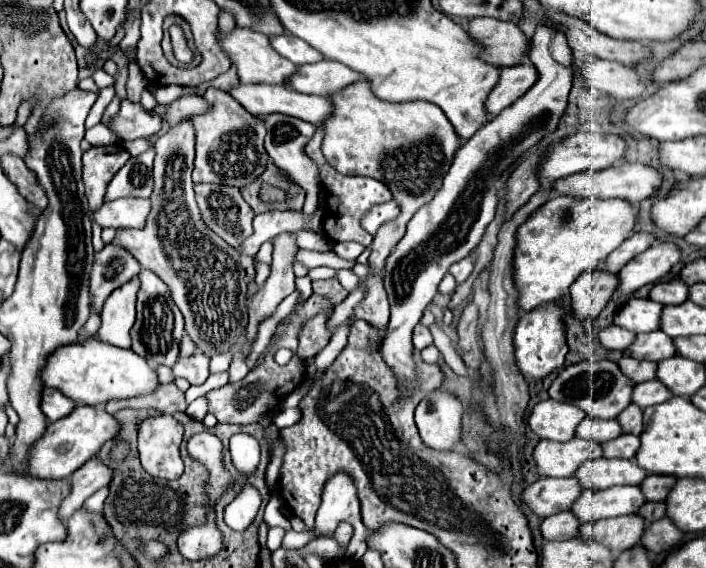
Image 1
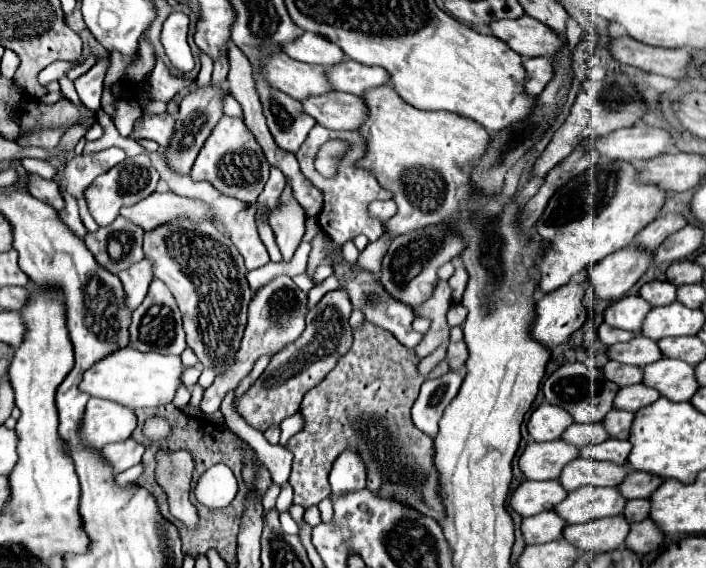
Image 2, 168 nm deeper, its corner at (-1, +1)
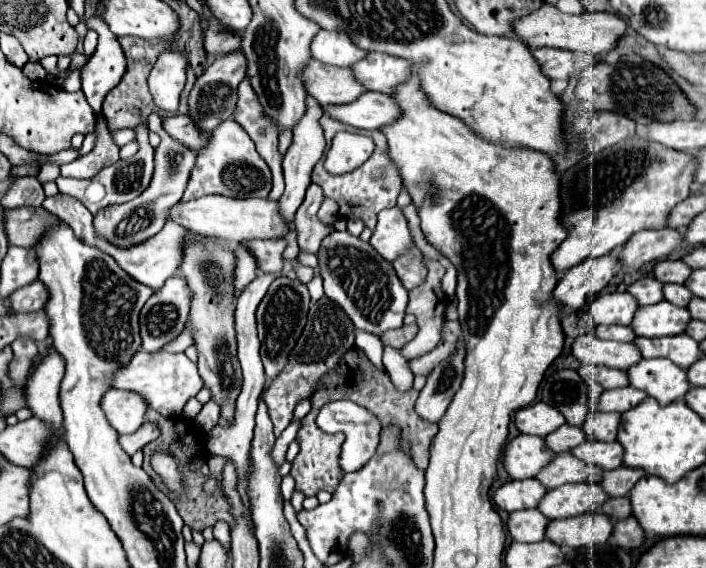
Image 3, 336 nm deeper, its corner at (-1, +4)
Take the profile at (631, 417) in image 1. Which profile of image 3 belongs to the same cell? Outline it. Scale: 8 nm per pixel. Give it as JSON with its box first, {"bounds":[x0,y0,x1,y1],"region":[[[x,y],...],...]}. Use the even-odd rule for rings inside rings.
{"bounds":[583,412,621,442],"region":[[[595,412],[589,414],[587,420],[583,422],[583,432],[587,440],[601,440],[601,442],[615,442],[617,438],[617,428],[619,428],[621,414],[611,414],[611,412]]]}

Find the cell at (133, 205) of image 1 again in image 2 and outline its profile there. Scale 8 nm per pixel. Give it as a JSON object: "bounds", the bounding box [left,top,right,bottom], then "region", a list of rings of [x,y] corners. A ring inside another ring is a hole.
{"bounds":[119,193,209,231],"region":[[[151,193],[147,199],[123,207],[119,211],[121,217],[127,217],[143,231],[151,231],[157,225],[169,223],[177,217],[191,217],[193,221],[209,219],[209,209],[201,201],[191,201],[187,197],[179,197],[175,193]]]}

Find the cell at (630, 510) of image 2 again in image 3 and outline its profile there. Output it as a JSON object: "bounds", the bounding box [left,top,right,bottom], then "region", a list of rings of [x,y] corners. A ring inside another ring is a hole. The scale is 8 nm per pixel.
{"bounds":[601,496,631,522],"region":[[[623,496],[623,498],[609,498],[605,502],[605,506],[601,508],[601,512],[605,516],[609,516],[613,522],[621,520],[621,518],[627,518],[631,516],[631,504],[629,504],[629,498]]]}

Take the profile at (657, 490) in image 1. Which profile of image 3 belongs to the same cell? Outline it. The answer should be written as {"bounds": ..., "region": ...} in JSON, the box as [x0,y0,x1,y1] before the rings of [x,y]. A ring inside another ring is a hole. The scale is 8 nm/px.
{"bounds":[597,466,645,498],"region":[[[619,466],[615,470],[603,472],[603,478],[599,480],[597,486],[601,486],[605,490],[605,494],[611,496],[611,498],[627,496],[629,490],[635,486],[635,482],[639,482],[643,476],[645,476],[645,472],[639,470],[639,468]]]}

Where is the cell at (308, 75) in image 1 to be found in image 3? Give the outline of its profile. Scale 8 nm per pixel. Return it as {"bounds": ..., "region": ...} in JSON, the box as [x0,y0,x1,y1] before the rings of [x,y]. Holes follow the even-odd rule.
{"bounds":[353,52,411,94],"region":[[[369,52],[367,58],[359,60],[353,66],[353,72],[367,90],[391,94],[395,86],[407,82],[411,76],[411,62],[405,58],[395,58],[391,54]]]}

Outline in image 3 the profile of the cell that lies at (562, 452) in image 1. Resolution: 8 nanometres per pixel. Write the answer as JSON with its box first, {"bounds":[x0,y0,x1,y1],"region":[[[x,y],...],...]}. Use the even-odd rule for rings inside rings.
{"bounds":[503,434,555,480],"region":[[[519,434],[503,450],[503,466],[513,480],[533,478],[555,454],[547,450],[543,438]]]}

